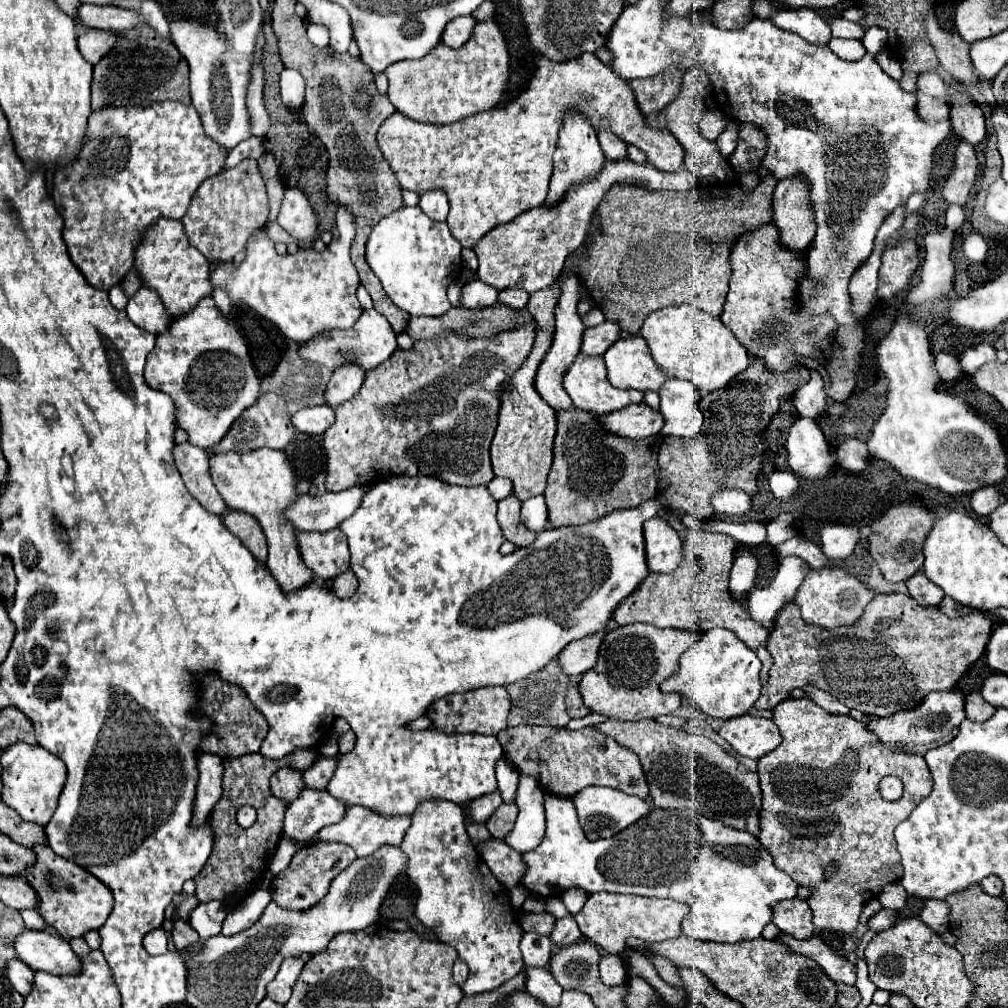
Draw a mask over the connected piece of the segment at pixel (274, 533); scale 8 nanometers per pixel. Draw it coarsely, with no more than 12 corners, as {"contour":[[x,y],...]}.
{"contour":[[282,451],[210,457],[230,509],[254,515],[284,591],[312,581],[296,527],[298,477]]}

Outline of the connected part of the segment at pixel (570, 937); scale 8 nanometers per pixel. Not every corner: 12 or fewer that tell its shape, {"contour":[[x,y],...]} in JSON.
{"contour":[[572,915],[558,919],[550,941],[574,945],[582,937]]}

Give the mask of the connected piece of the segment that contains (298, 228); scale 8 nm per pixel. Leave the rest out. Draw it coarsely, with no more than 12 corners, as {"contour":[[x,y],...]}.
{"contour":[[286,187],[278,223],[312,243],[318,217],[304,191]]}

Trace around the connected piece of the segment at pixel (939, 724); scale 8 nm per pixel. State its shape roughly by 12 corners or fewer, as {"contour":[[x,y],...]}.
{"contour":[[960,691],[872,717],[851,709],[892,753],[950,735],[966,719]]}

